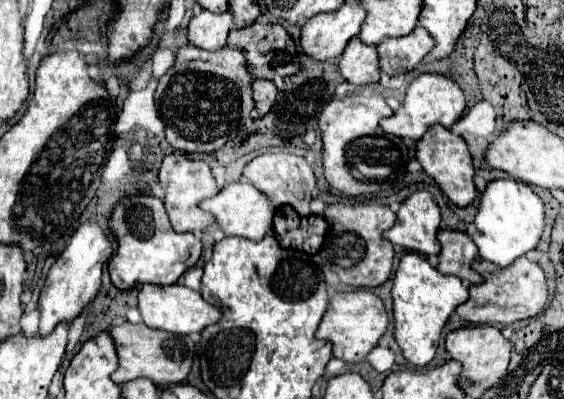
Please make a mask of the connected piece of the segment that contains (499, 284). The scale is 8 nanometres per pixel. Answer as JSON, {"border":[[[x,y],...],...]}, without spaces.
{"border":[[[524,255],[512,263],[512,267],[496,267],[492,263],[486,263],[484,259],[472,261],[472,269],[482,275],[480,285],[470,285],[470,297],[466,303],[456,307],[456,313],[476,325],[508,325],[520,319],[528,319],[538,315],[544,305],[548,303],[548,289],[546,289],[546,277],[538,263],[528,261]]]}

